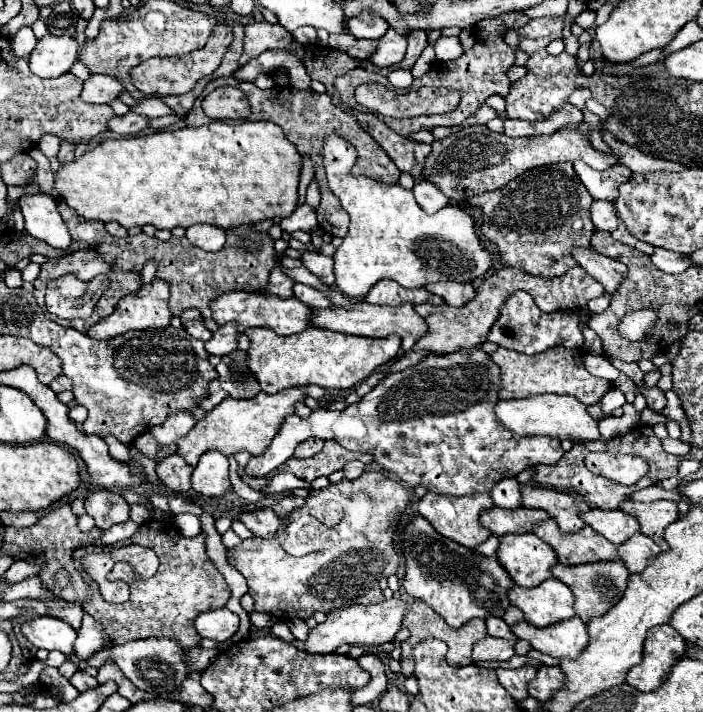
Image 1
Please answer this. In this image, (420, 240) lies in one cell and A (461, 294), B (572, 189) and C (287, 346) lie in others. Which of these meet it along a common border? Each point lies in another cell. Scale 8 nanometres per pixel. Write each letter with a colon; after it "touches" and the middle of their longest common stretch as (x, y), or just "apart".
A: touches (450, 280)
B: touches (481, 239)
C: apart

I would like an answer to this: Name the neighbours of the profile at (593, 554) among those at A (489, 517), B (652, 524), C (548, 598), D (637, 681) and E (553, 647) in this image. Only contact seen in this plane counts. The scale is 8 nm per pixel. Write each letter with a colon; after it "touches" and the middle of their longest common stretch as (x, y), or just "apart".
A: touches (539, 522)
B: apart
C: apart
D: apart
E: apart

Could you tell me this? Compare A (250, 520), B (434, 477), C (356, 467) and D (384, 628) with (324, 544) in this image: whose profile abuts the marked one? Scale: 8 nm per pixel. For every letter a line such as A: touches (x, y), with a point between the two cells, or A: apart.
A: touches (274, 533)
B: touches (401, 481)
C: touches (356, 477)
D: touches (355, 603)

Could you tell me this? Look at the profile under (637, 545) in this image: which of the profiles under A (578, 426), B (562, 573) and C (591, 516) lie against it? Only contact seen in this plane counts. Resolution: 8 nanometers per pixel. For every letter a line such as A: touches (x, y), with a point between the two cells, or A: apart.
A: apart
B: touches (626, 567)
C: touches (628, 539)

